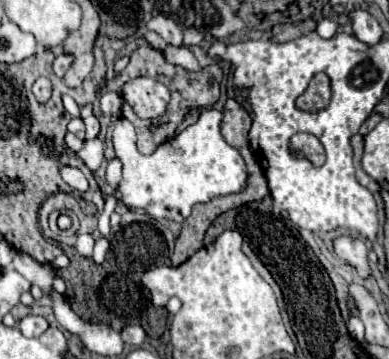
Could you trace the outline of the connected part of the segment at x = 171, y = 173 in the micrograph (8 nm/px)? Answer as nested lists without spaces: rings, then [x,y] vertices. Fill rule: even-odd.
[[[200,110],[196,124],[172,140],[160,144],[152,154],[140,154],[136,148],[134,126],[120,118],[114,124],[114,150],[122,162],[120,200],[130,210],[146,210],[156,220],[184,222],[196,204],[206,204],[218,196],[240,192],[246,186],[246,164],[236,148],[232,148],[220,132],[222,112]]]

